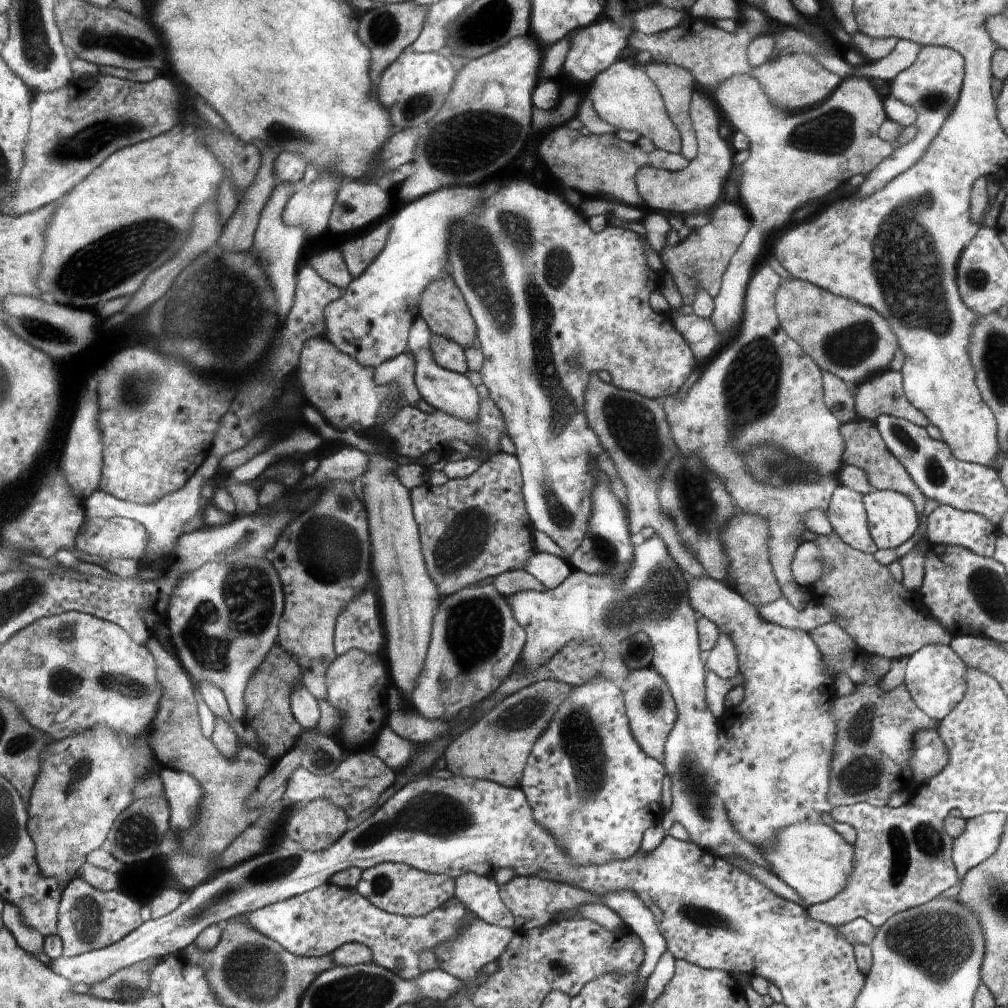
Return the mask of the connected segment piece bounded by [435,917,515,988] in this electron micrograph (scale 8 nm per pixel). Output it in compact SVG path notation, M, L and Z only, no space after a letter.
M477 917L477 920L470 927L463 929L456 939L441 945L435 955L440 969L463 983L475 985L474 988L476 988L487 980L487 976L480 971L482 966L486 966L488 962L498 960L514 938L514 932L507 933L504 928L488 924Z

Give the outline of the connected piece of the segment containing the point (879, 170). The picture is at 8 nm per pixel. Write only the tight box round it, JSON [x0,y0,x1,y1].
[851,45,966,199]

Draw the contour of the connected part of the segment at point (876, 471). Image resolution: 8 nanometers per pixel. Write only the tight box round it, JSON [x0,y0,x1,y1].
[842,419,927,518]

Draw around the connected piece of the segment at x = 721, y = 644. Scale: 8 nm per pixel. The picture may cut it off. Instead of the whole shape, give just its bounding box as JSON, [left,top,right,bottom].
[707,631,739,679]

